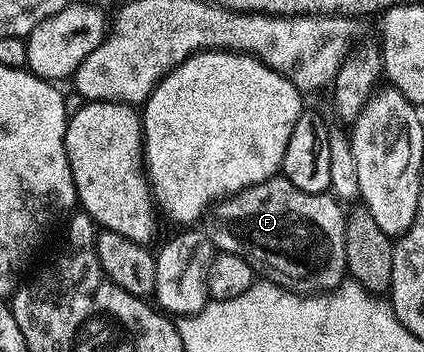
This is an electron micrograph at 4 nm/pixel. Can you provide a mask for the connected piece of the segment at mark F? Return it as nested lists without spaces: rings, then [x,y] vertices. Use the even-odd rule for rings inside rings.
[[[279,174],[272,177],[270,180],[265,180],[259,184],[248,186],[244,190],[235,192],[215,203],[212,208],[212,213],[218,219],[218,225],[214,229],[209,229],[208,235],[210,243],[214,245],[218,252],[227,252],[228,254],[237,254],[244,257],[249,264],[253,264],[259,273],[262,272],[267,281],[271,284],[279,284],[282,288],[286,288],[289,292],[300,292],[303,294],[325,294],[331,289],[337,288],[343,280],[347,279],[348,271],[346,267],[345,256],[345,224],[347,213],[344,211],[343,205],[339,203],[333,195],[326,192],[317,192],[316,194],[308,194],[304,190],[300,190],[296,186],[292,186],[292,182],[288,182],[286,177]]]

